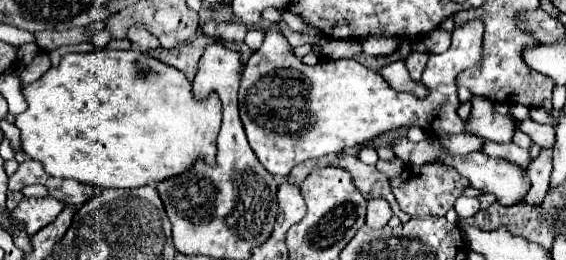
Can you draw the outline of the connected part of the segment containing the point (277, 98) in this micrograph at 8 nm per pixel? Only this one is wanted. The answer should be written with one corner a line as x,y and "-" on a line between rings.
472,19
452,31
452,45
448,51
436,55
428,53
428,63
422,75
422,83
430,89
426,99
418,99
410,93
394,91
382,75
368,71
354,59
320,59
314,67
304,65
288,45
286,37
278,29
268,29
264,33
264,43
258,51
252,53
238,91
240,103
240,119
246,129
246,137
254,153
258,155
260,163
272,173
286,177
294,165
300,165
306,159
324,157
330,153
340,153
344,149
362,147
366,141
382,135
386,131
398,127
412,127
418,125
434,135
450,135
450,133
464,133
464,121
458,117
456,107
460,105
456,95
456,75
480,61
482,55
482,33
484,23
480,19

